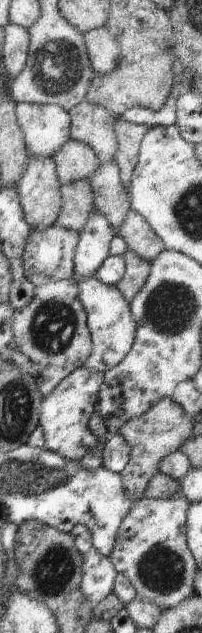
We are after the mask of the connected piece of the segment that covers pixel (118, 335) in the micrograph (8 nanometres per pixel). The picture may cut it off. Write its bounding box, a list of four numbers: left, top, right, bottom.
[71,276,136,371]

